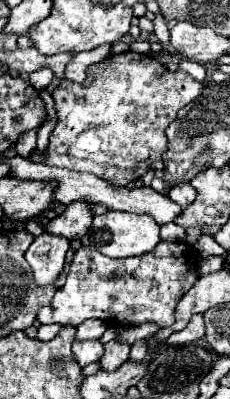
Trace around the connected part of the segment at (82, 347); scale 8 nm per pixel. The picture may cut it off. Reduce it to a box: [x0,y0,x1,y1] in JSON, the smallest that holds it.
[72,340,104,368]

